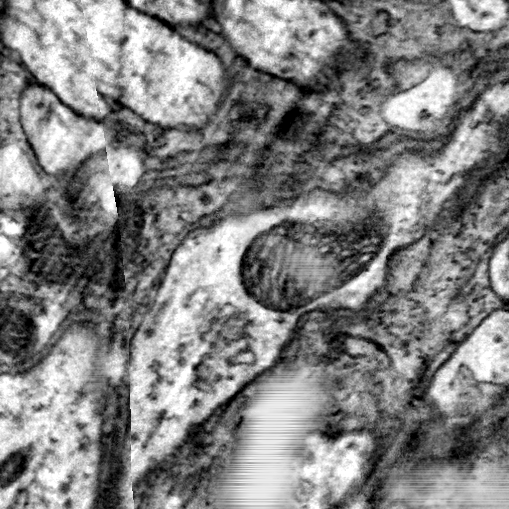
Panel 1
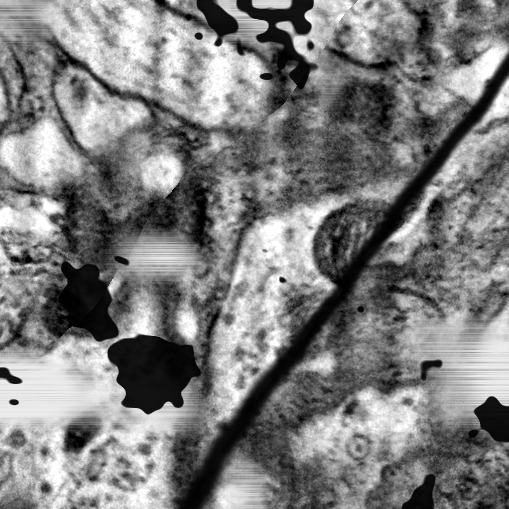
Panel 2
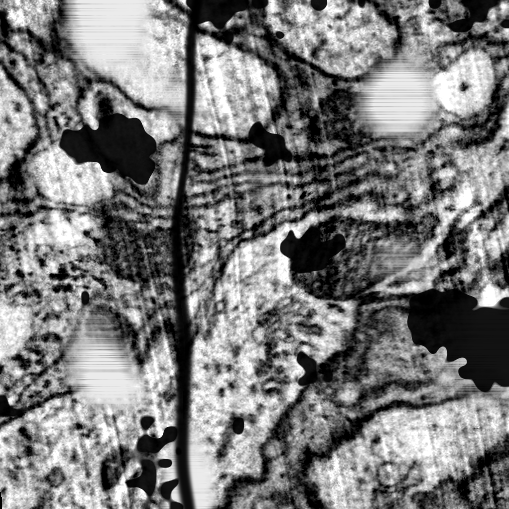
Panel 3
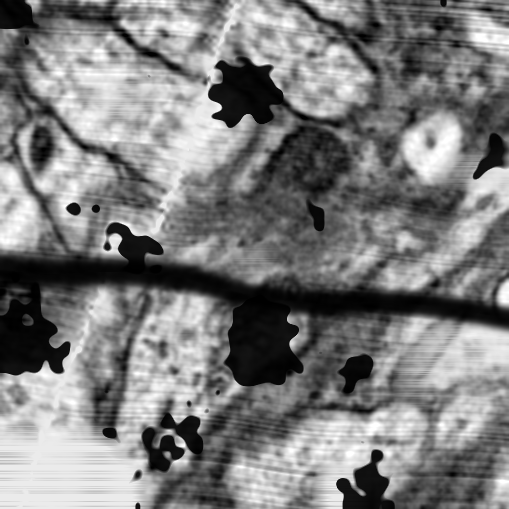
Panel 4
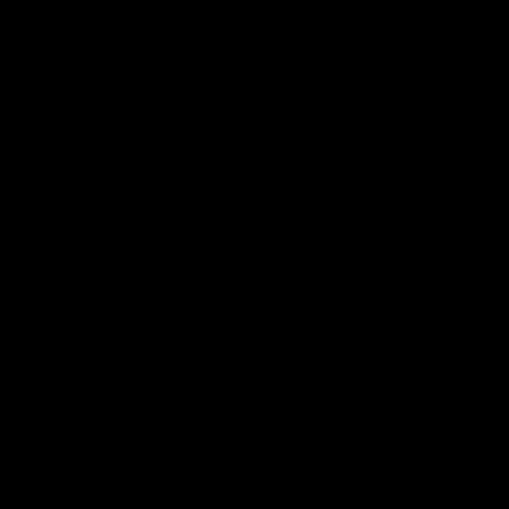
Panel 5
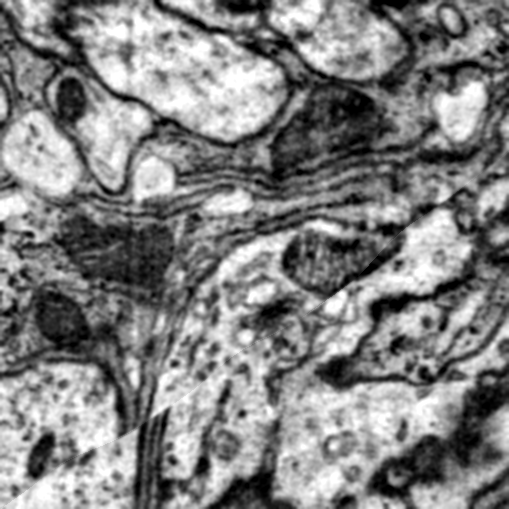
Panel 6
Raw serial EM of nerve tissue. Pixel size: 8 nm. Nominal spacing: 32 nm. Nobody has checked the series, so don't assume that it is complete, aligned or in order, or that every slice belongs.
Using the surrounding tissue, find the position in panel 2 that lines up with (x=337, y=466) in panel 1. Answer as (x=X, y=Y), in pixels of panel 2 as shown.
(x=392, y=421)

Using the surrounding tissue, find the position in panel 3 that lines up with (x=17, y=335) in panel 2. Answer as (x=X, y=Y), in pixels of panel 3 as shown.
(x=64, y=353)

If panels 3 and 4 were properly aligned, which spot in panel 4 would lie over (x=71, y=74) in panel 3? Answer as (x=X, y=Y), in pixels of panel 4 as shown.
(x=12, y=100)

